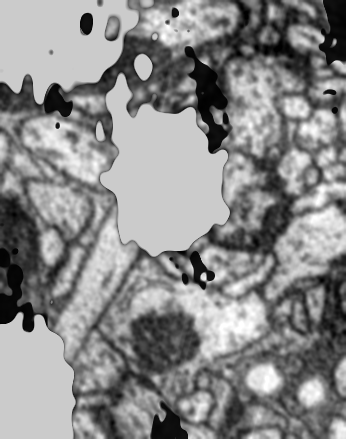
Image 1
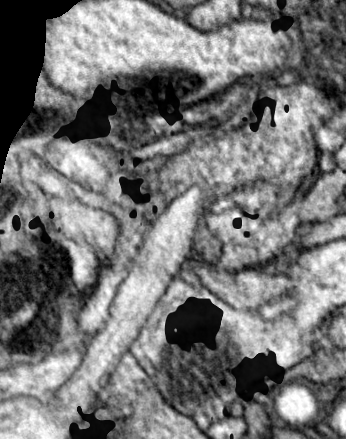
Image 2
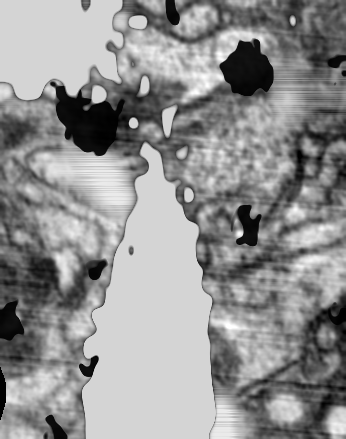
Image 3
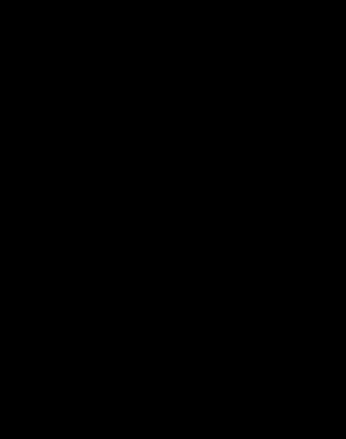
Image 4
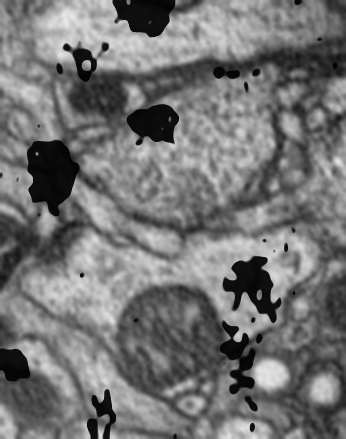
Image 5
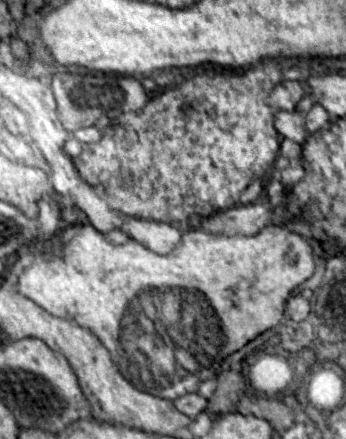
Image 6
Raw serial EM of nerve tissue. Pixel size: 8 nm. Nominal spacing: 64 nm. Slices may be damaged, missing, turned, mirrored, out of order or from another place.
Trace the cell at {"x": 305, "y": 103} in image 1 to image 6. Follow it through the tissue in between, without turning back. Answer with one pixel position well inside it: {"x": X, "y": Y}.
{"x": 286, "y": 126}

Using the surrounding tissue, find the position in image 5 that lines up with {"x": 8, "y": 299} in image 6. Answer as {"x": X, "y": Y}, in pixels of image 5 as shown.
{"x": 8, "y": 299}

